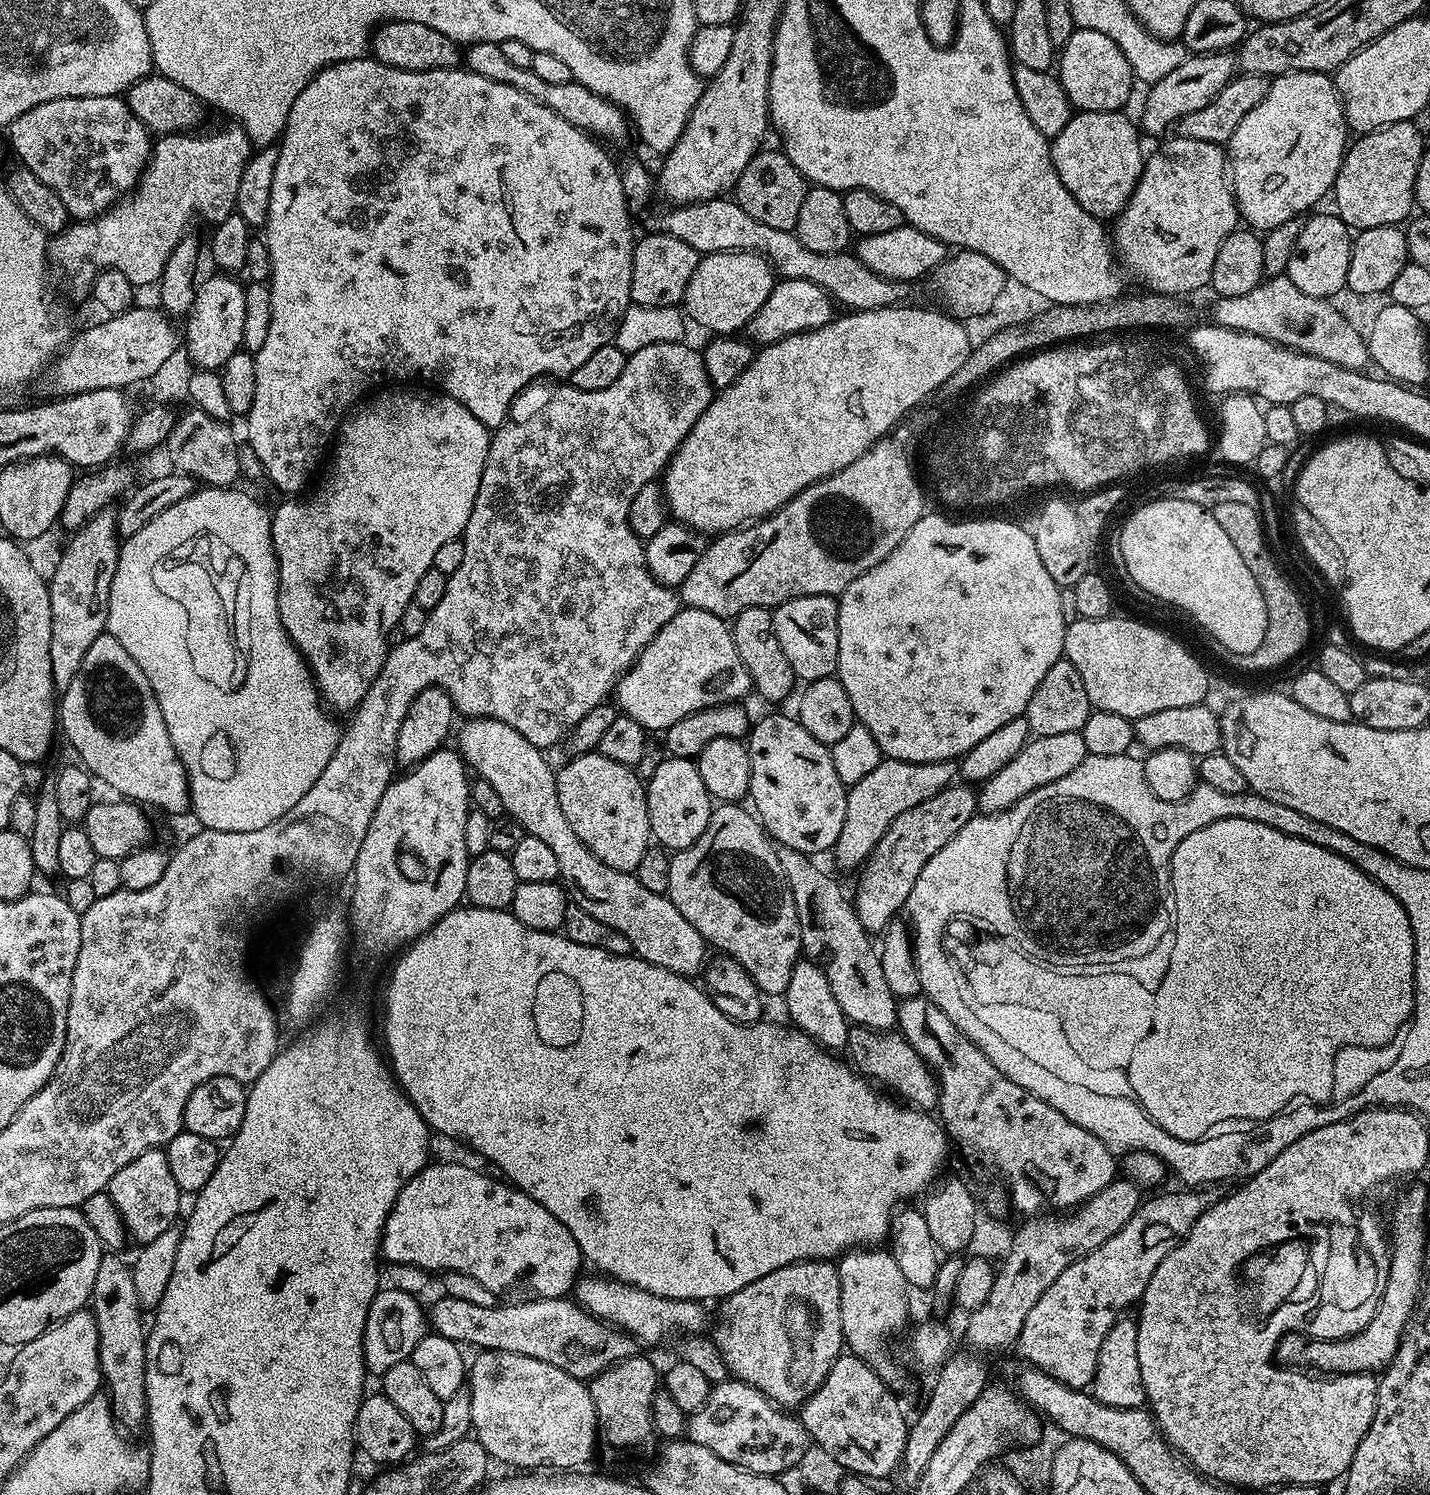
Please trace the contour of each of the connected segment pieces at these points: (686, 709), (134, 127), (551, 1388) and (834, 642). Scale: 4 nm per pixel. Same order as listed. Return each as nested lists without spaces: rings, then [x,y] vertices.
[[[681,607],[674,618],[670,618],[670,622],[666,622],[660,633],[641,650],[627,674],[617,682],[614,703],[623,715],[634,718],[634,722],[641,724],[649,733],[660,734],[690,714],[717,708],[719,704],[743,701],[743,696],[752,691],[752,679],[742,658],[738,658],[729,621],[725,617],[710,614],[710,610]]]
[[[83,96],[42,102],[42,106],[26,110],[26,114],[8,125],[6,135],[12,139],[12,148],[20,159],[17,161],[38,174],[38,178],[42,178],[42,182],[62,198],[62,206],[66,206],[69,217],[76,222],[100,216],[136,187],[136,181],[148,165],[154,143],[148,127],[134,118],[127,99],[120,96]]]
[[[480,1350],[475,1353],[476,1361],[471,1361],[466,1372],[466,1387],[470,1390],[470,1414],[472,1415],[472,1432],[474,1439],[488,1451],[493,1461],[501,1460],[509,1464],[512,1470],[576,1470],[592,1456],[592,1451],[598,1445],[598,1425],[596,1423],[596,1411],[590,1398],[590,1390],[587,1383],[562,1370],[558,1366],[550,1366],[550,1362],[538,1362],[538,1358],[530,1358],[526,1354],[510,1354],[509,1352],[489,1352]]]
[[[799,596],[776,605],[772,629],[794,670],[797,681],[821,680],[836,672],[838,662],[838,603],[831,596]]]

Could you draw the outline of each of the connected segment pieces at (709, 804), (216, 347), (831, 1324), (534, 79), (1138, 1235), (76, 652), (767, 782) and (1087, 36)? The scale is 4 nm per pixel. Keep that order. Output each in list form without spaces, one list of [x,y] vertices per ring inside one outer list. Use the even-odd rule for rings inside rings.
[[[677,756],[664,758],[664,761],[653,770],[652,777],[647,777],[646,791],[648,794],[648,827],[657,845],[663,846],[668,850],[679,850],[682,848],[688,848],[694,842],[698,842],[698,838],[702,838],[702,830],[706,830],[706,822],[710,822],[710,814],[714,807],[714,801],[710,793],[706,790],[706,782],[702,782],[702,774],[696,769],[695,759],[683,760]]]
[[[215,275],[205,280],[203,277],[196,284],[196,297],[186,317],[188,325],[182,328],[182,340],[186,348],[188,344],[188,356],[200,370],[223,368],[224,363],[242,348],[242,325],[246,318],[245,285],[239,284],[235,275]]]
[[[799,1260],[797,1264],[782,1266],[750,1286],[742,1286],[734,1294],[724,1297],[716,1316],[716,1329],[710,1332],[729,1373],[744,1384],[754,1386],[785,1410],[799,1409],[826,1382],[830,1366],[845,1351],[842,1334],[842,1306],[840,1305],[840,1269],[827,1260]]]
[[[478,42],[477,44],[467,45],[462,52],[462,64],[469,72],[482,74],[482,78],[490,78],[490,82],[502,82],[502,86],[514,86],[514,90],[522,90],[534,102],[542,102],[546,110],[554,110],[558,118],[566,118],[575,128],[581,128],[583,132],[599,138],[601,141],[624,140],[630,136],[629,117],[614,102],[594,94],[586,86],[578,83],[563,84],[554,86],[551,82],[545,82],[544,79],[538,78],[531,68],[514,66],[502,55],[500,45],[494,42]]]
[[[1180,1190],[1184,1192],[1164,1192],[1161,1196],[1152,1196],[1143,1201],[1133,1217],[1116,1234],[1107,1238],[1094,1251],[1074,1261],[1062,1274],[1051,1282],[1046,1292],[1038,1298],[1038,1302],[1026,1315],[1020,1337],[1015,1342],[1015,1351],[1020,1351],[1021,1361],[1031,1367],[1041,1368],[1050,1373],[1056,1380],[1062,1381],[1070,1388],[1087,1389],[1093,1383],[1098,1366],[1099,1351],[1102,1342],[1110,1333],[1116,1321],[1128,1312],[1127,1308],[1139,1305],[1144,1296],[1146,1286],[1150,1286],[1150,1278],[1154,1278],[1154,1270],[1181,1242],[1188,1236],[1196,1219],[1211,1204],[1216,1203],[1218,1196],[1212,1190]]]
[[[111,507],[94,514],[85,524],[73,531],[72,541],[64,548],[56,573],[48,580],[50,594],[50,670],[57,693],[63,694],[66,686],[78,674],[82,658],[94,638],[105,635],[108,626],[110,582],[120,561],[122,538],[116,533],[116,512]]]
[[[780,712],[762,717],[757,724],[755,721],[746,737],[746,743],[750,758],[748,796],[752,800],[751,807],[755,815],[769,837],[777,845],[809,854],[824,852],[827,848],[828,851],[835,849],[838,834],[842,834],[842,822],[846,818],[848,788],[834,770],[829,745],[818,742],[818,738],[804,729],[795,715],[783,716]]]
[[[1077,28],[1074,34],[1070,34],[1070,42],[1059,49],[1058,68],[1059,64],[1058,79],[1073,109],[1081,112],[1119,112],[1132,96],[1134,77],[1126,54],[1118,50],[1118,42],[1106,38],[1106,34],[1098,34],[1098,30]]]

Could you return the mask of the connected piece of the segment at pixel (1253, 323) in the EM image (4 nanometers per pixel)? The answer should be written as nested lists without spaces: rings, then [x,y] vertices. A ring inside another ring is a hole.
[[[1285,274],[1283,276],[1269,276],[1257,288],[1250,290],[1250,294],[1241,296],[1221,296],[1215,301],[1217,304],[1212,308],[1211,323],[1220,328],[1229,328],[1235,332],[1254,334],[1258,338],[1273,340],[1275,344],[1281,344],[1287,348],[1295,348],[1298,352],[1305,352],[1318,358],[1326,358],[1326,362],[1334,362],[1346,370],[1359,372],[1367,369],[1370,364],[1368,341],[1360,332],[1335,308],[1335,303],[1327,299],[1302,294],[1294,282]]]

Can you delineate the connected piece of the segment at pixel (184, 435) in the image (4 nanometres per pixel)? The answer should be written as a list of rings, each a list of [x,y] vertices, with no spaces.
[[[192,408],[188,413],[177,415],[176,424],[168,435],[166,449],[179,471],[189,475],[204,486],[230,488],[241,479],[239,468],[238,439],[223,420],[210,418],[201,408]]]

